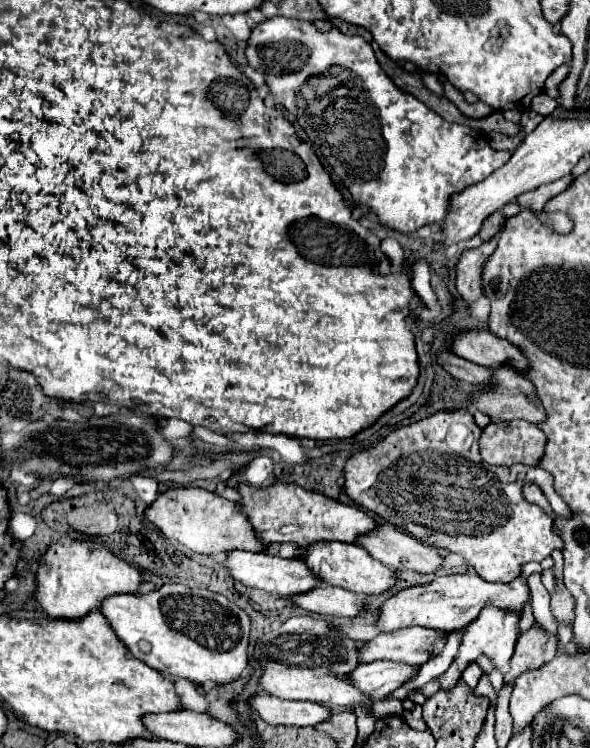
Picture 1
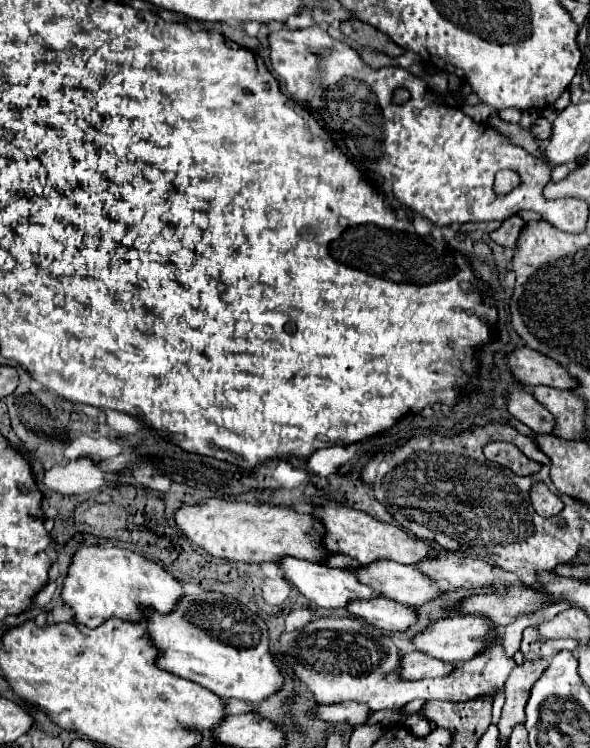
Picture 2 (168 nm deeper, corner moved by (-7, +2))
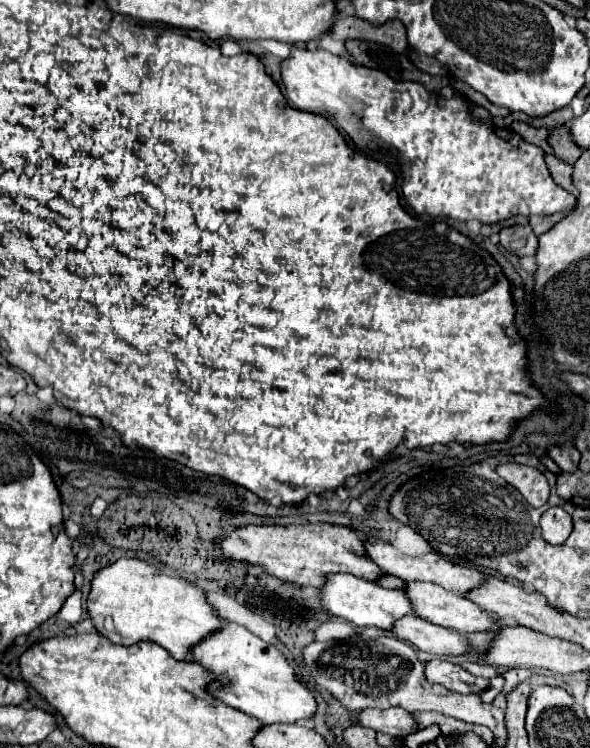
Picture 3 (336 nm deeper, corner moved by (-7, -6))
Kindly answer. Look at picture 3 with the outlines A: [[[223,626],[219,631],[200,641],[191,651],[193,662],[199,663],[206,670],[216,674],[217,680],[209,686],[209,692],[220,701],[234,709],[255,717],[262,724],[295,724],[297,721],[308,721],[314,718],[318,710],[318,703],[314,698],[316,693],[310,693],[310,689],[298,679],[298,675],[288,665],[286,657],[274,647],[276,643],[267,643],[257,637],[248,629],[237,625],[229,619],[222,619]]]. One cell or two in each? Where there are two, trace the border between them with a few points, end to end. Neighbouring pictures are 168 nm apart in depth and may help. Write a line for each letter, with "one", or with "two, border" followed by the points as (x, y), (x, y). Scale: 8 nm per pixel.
A: one

